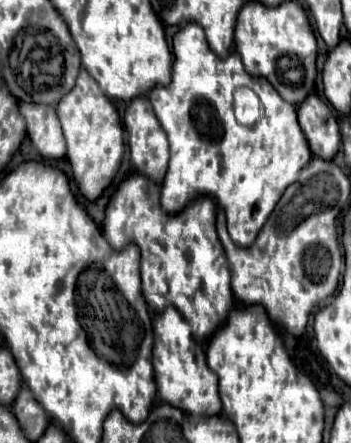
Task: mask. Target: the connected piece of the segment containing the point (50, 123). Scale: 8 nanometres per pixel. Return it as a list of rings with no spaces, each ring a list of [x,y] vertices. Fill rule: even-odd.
[[[20,104],[20,112],[26,120],[28,138],[40,156],[50,160],[60,160],[66,156],[66,142],[62,136],[62,126],[54,106],[42,104]]]

